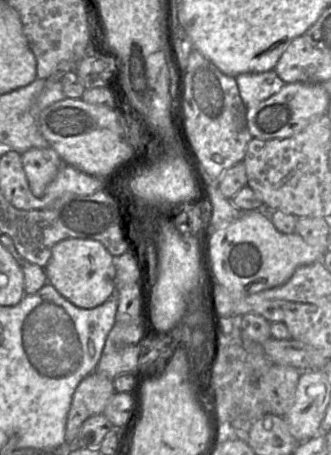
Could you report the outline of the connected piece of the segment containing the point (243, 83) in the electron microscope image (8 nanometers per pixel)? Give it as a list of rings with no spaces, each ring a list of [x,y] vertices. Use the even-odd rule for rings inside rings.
[[[274,69],[262,73],[242,73],[235,79],[246,107],[256,106],[278,93],[286,84]]]

